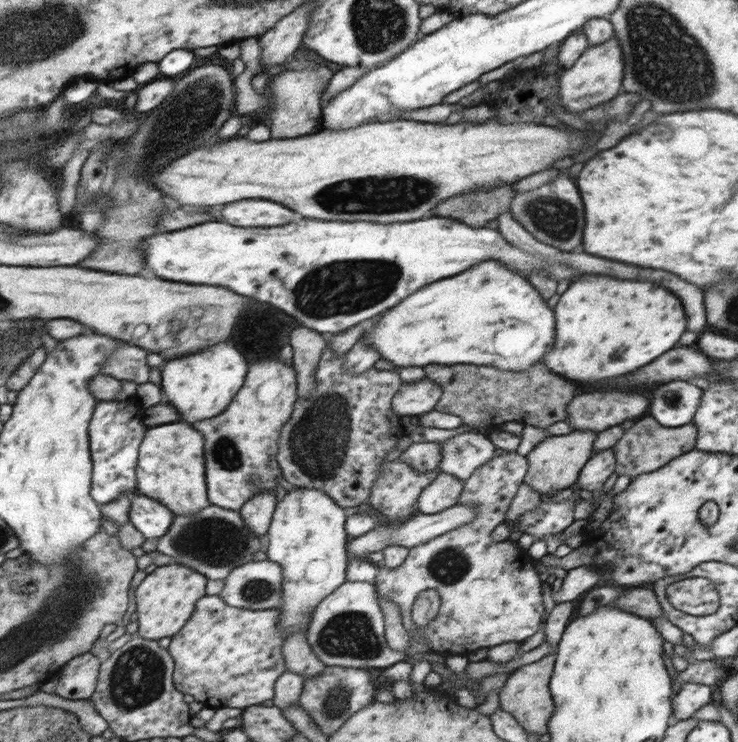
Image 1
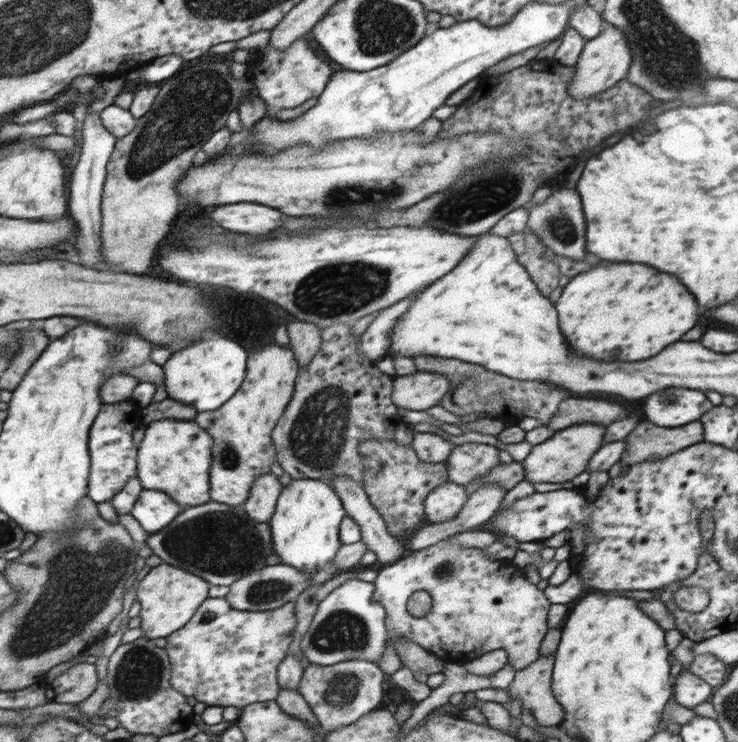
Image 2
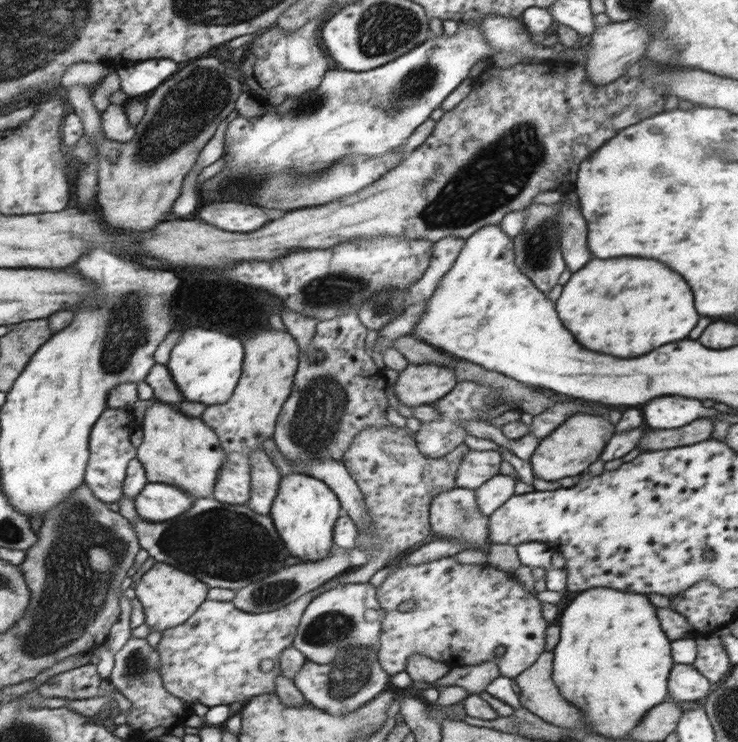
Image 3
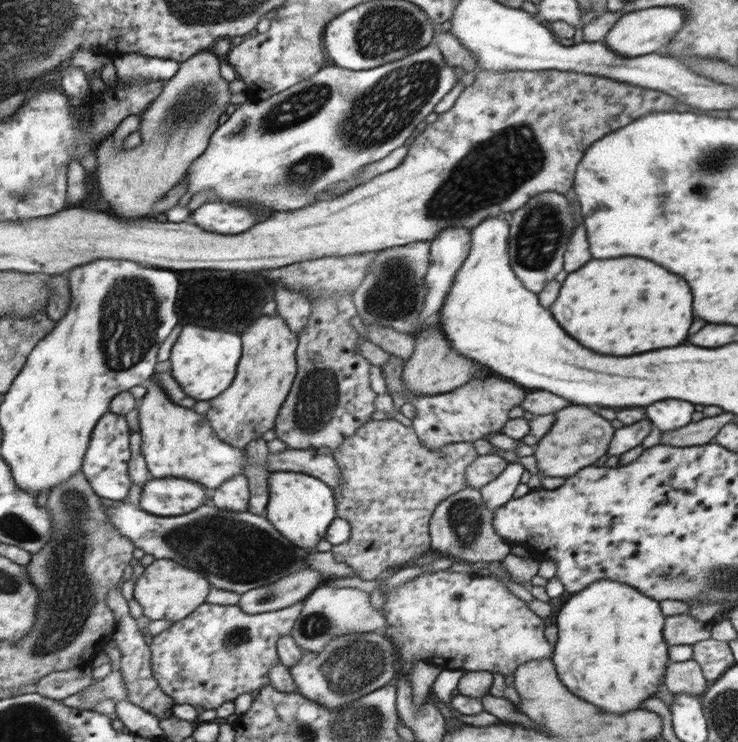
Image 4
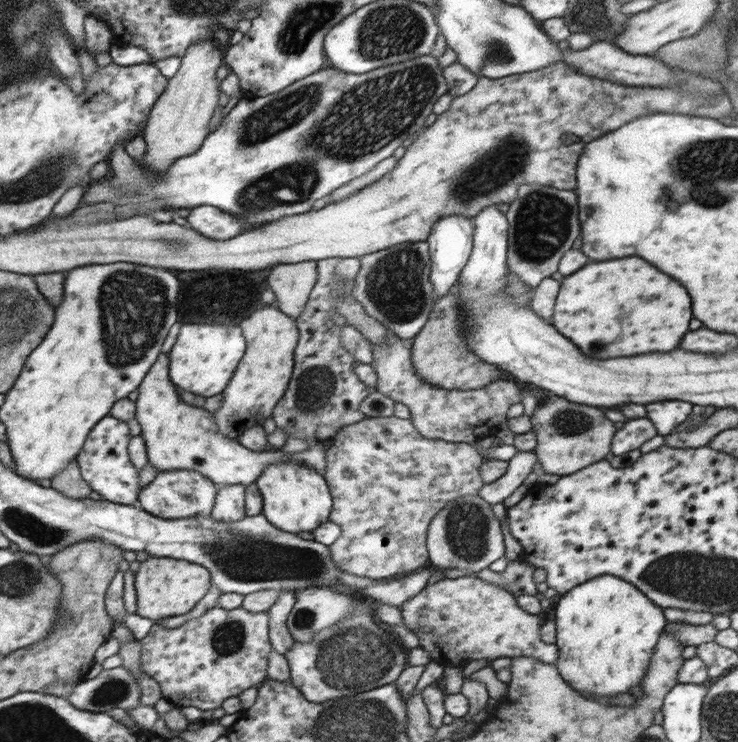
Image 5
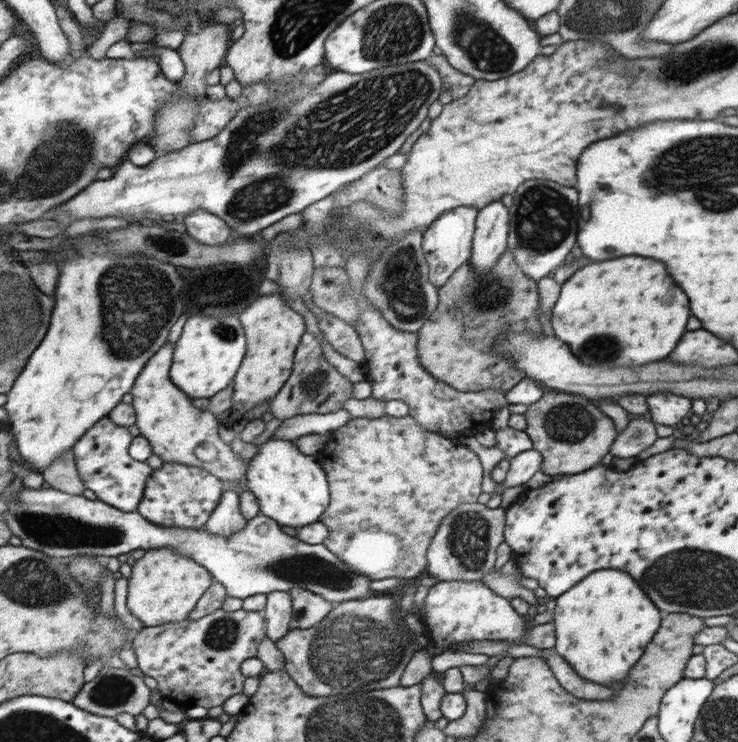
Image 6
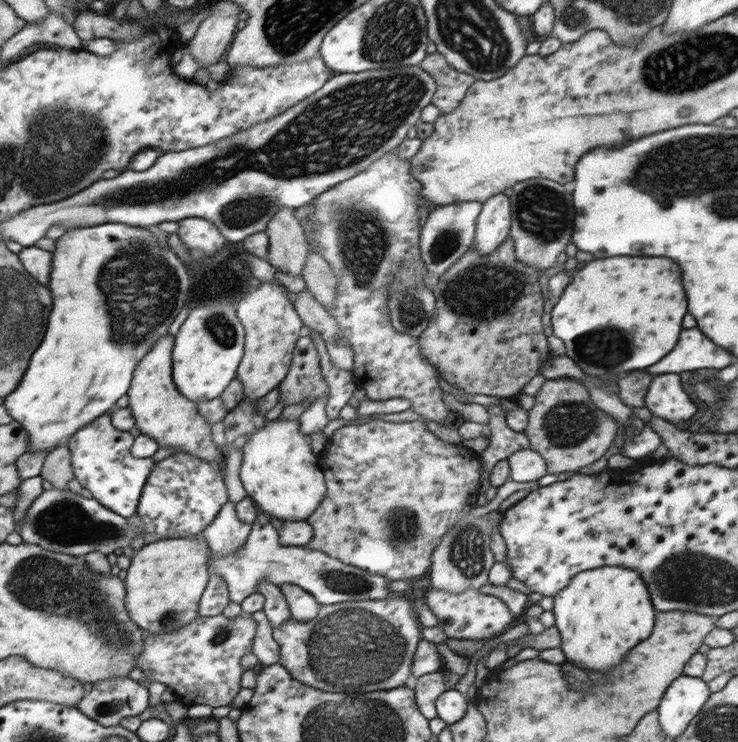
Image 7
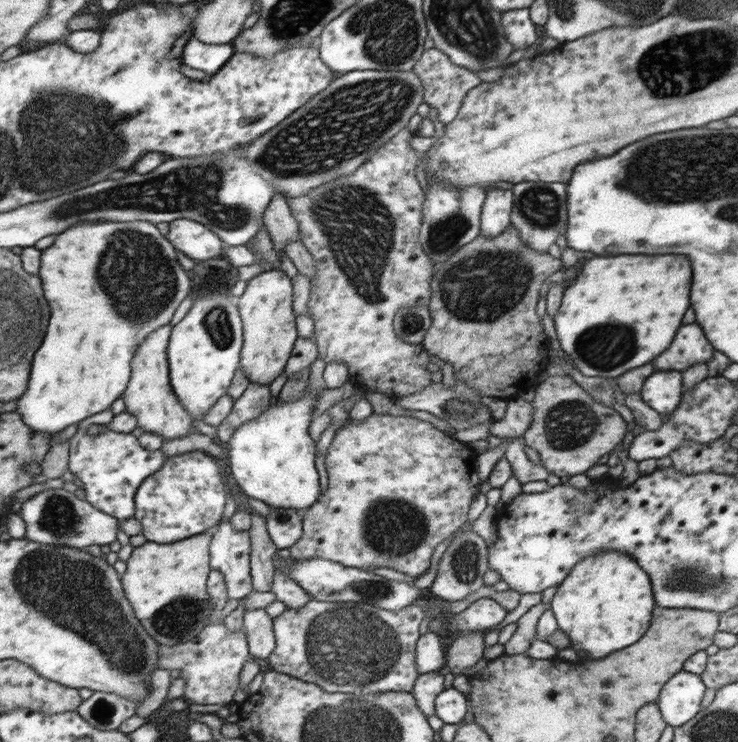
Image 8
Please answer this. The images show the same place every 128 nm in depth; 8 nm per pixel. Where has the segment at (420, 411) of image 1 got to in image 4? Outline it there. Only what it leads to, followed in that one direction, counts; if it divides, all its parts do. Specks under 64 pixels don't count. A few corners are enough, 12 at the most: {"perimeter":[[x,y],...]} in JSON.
{"perimeter":[[438,324],[404,362],[405,390],[456,391],[489,374],[454,352]]}

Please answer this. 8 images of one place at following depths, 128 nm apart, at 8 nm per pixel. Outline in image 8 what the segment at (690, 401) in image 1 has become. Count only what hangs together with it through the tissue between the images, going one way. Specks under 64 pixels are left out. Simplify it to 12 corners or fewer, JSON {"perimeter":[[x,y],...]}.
{"perimeter":[[654,372],[640,392],[660,415],[678,412],[680,372]]}

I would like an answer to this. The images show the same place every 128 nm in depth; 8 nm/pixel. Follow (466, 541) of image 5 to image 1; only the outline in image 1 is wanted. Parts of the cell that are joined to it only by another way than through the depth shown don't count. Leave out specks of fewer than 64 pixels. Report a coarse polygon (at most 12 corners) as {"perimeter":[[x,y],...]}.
{"perimeter":[[440,472],[418,498],[431,515],[458,504],[464,482]]}

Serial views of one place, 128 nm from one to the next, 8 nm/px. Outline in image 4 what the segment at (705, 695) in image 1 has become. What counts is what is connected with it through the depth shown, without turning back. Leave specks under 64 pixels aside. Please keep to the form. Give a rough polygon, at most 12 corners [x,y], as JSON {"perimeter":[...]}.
{"perimeter":[[693,658],[671,664],[664,687],[702,696],[708,679]]}

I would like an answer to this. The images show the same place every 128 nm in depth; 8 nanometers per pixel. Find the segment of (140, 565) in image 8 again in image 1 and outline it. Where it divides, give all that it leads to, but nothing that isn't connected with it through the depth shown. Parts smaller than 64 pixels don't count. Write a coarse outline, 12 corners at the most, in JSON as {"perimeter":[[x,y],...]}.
{"perimeter":[[172,563],[135,587],[137,636],[184,627],[208,577]]}

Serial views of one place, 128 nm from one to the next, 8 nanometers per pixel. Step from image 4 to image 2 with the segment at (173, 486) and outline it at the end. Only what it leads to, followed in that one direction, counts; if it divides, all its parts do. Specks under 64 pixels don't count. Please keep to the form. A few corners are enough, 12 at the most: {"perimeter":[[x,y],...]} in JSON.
{"perimeter":[[144,490],[129,513],[147,533],[168,527],[183,507]]}

